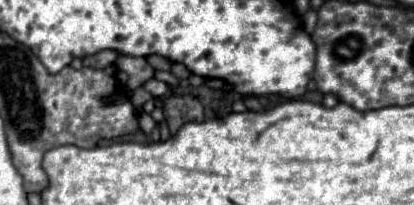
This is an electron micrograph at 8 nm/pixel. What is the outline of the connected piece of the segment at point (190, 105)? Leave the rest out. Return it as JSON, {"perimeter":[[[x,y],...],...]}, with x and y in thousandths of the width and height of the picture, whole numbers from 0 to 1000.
{"perimeter":[[[413,463],[399,483],[399,580],[408,600],[413,659],[423,659],[437,610],[457,590],[490,590],[490,512],[466,463]]]}

